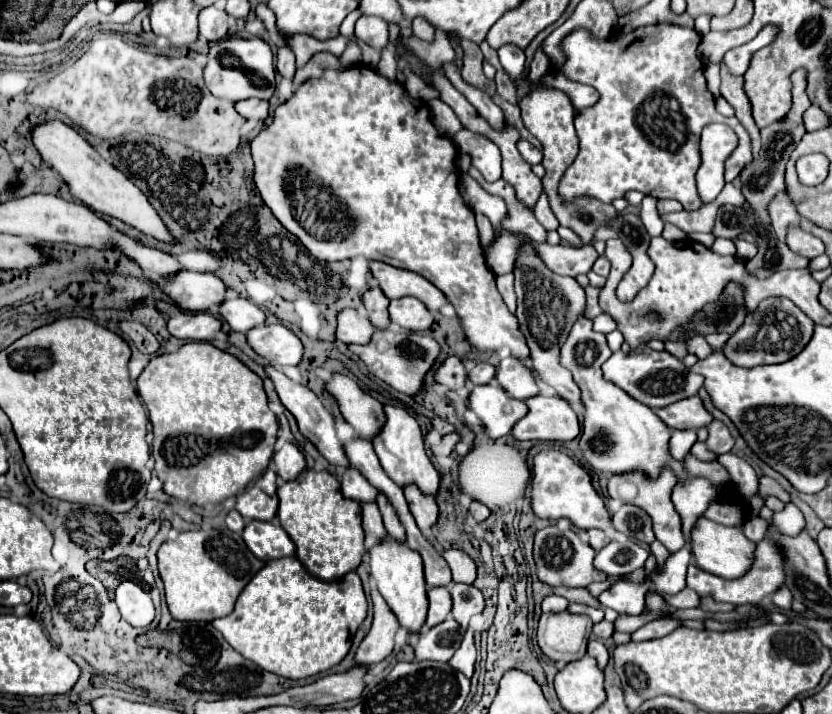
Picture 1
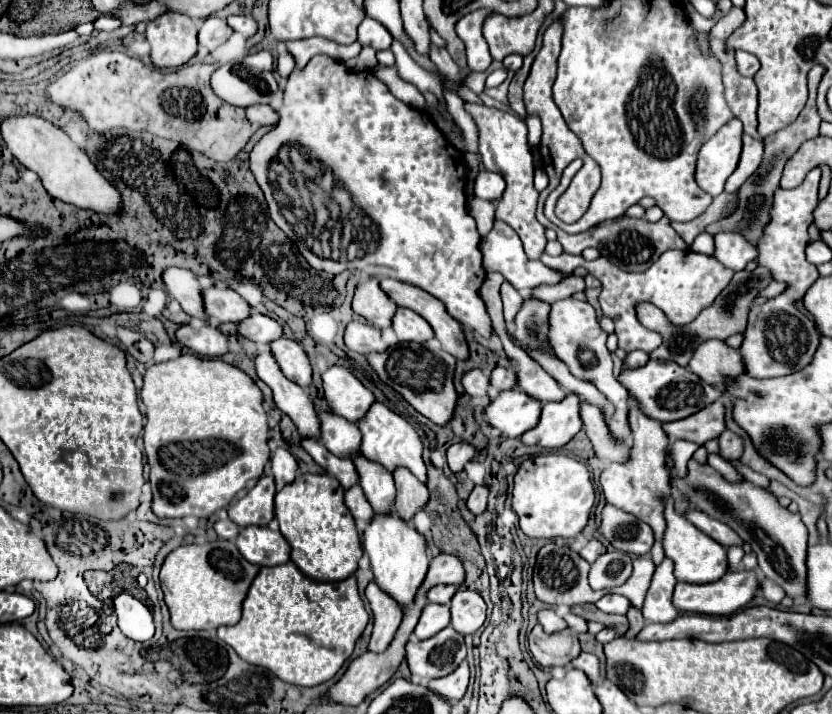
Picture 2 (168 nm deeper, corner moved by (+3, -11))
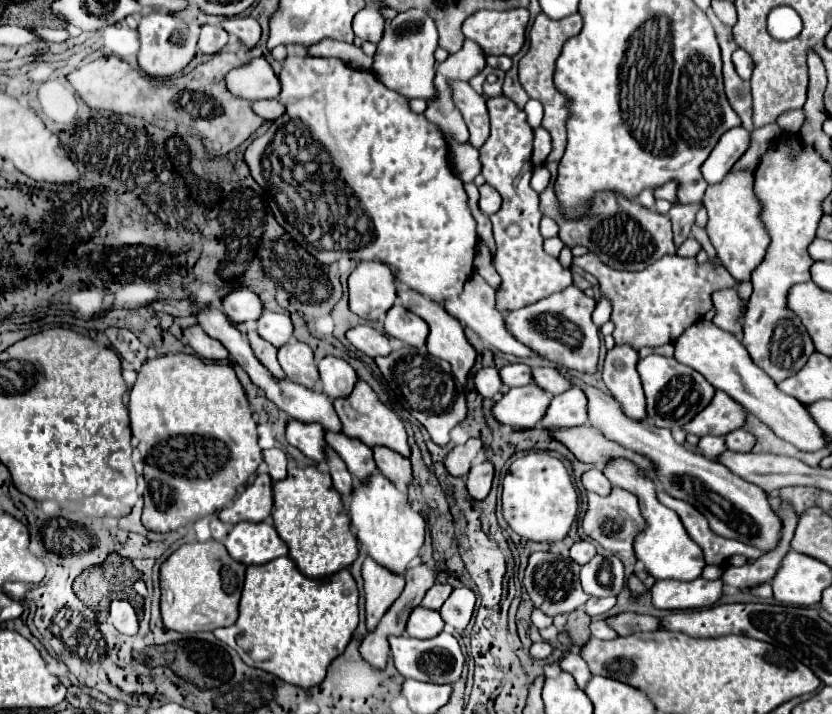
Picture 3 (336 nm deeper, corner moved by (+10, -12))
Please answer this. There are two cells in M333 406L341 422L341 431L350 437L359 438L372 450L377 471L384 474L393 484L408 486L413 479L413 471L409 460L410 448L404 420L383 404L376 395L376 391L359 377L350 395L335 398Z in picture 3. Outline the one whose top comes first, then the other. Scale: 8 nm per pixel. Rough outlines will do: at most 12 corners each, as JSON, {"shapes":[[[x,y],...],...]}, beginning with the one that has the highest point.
{"shapes":[[[358,377],[333,406],[344,434],[410,457],[404,420]],[[386,446],[371,450],[377,471],[406,487],[413,471],[409,457]]]}

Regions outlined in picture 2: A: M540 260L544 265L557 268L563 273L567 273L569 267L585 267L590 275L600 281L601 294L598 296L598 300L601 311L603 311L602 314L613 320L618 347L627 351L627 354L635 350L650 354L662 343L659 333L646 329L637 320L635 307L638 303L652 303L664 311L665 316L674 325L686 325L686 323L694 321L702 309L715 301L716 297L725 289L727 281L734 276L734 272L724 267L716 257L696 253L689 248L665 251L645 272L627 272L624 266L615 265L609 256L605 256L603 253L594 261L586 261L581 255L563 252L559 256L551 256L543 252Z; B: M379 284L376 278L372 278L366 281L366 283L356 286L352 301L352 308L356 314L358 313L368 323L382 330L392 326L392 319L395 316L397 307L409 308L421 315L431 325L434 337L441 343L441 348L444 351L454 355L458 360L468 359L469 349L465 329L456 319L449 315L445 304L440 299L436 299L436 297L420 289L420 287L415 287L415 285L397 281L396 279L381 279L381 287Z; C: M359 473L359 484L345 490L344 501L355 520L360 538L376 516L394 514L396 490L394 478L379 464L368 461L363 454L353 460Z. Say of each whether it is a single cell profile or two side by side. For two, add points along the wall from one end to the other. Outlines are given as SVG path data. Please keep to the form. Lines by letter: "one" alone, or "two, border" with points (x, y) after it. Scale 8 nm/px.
A: one
B: two, border (381, 287), (385, 294), (398, 306)
C: two, border (359, 484), (364, 497), (376, 515)

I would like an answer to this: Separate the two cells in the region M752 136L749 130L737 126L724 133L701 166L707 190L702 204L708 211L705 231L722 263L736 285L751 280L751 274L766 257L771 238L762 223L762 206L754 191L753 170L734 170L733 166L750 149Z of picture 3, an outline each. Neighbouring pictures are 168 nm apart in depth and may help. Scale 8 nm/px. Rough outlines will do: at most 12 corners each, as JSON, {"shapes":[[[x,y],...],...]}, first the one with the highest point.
{"shapes":[[[749,130],[724,133],[701,166],[707,185],[721,182],[750,149]],[[753,170],[707,185],[705,231],[736,285],[766,257]]]}

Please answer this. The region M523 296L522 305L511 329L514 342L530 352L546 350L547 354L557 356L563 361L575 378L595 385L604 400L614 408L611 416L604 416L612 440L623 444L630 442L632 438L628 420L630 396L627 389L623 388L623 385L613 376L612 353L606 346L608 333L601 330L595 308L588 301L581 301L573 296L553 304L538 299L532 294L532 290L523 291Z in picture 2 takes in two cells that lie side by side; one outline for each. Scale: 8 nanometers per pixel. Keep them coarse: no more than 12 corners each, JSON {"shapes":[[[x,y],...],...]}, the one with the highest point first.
{"shapes":[[[523,291],[514,342],[556,356],[550,342],[551,304]],[[573,296],[551,304],[550,342],[577,379],[614,408],[612,440],[630,442],[629,393],[613,375],[608,333]]]}

